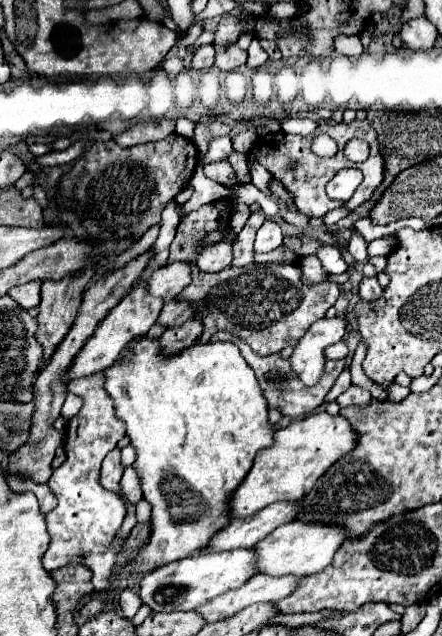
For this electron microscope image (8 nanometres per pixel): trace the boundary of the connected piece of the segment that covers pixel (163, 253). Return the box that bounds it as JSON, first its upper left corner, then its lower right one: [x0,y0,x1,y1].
[154,200,180,266]

